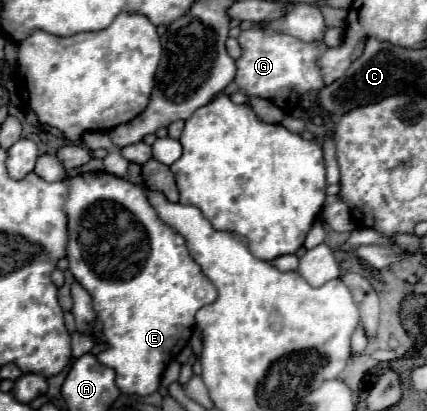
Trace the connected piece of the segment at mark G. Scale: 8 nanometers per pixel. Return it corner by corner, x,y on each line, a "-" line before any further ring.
256,22
254,28
242,30
236,38
242,56
236,60
236,78
238,90
250,98
266,98
282,110
296,106
304,94
320,92
324,88
322,72
318,66
320,56
328,50
324,40
320,42
302,42
290,34
270,28
270,22

